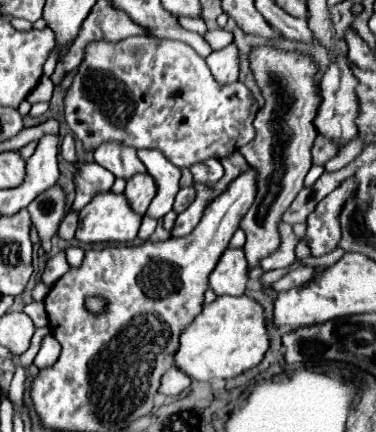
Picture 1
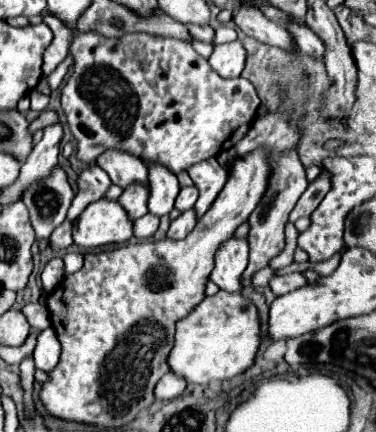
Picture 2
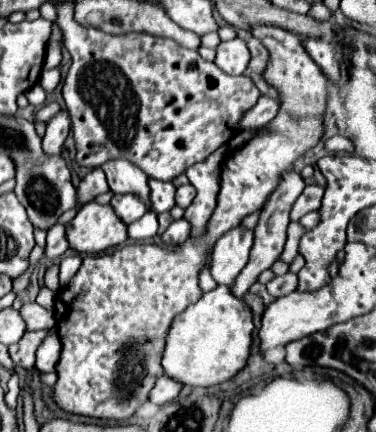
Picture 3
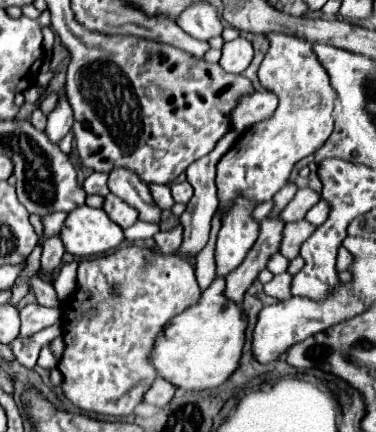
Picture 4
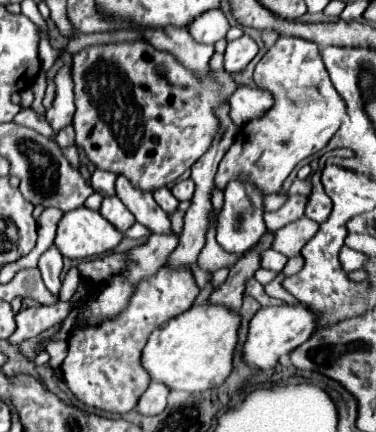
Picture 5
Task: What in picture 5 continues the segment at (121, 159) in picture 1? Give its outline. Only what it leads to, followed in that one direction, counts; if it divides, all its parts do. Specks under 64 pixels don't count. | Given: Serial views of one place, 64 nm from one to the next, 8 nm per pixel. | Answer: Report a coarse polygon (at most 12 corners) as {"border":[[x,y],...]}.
{"border":[[116,178],[116,196],[152,232],[172,232],[164,210],[144,192]]}

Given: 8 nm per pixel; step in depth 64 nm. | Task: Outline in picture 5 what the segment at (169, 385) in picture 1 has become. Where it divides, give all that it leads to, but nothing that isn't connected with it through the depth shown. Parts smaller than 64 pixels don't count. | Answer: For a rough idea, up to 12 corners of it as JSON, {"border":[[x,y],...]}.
{"border":[[152,382],[138,402],[138,412],[160,414],[166,408],[168,386]]}

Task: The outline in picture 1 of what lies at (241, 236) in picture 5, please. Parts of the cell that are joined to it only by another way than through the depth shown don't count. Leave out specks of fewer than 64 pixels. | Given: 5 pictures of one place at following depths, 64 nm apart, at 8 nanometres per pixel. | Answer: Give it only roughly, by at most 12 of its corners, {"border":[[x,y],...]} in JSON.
{"border":[[226,250],[210,274],[216,296],[242,296],[248,262]]}

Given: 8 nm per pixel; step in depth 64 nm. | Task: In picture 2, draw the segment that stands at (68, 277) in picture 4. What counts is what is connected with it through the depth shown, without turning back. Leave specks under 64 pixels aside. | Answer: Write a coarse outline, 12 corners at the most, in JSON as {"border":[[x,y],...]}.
{"border":[[66,254],[66,274],[82,268],[82,254]]}

